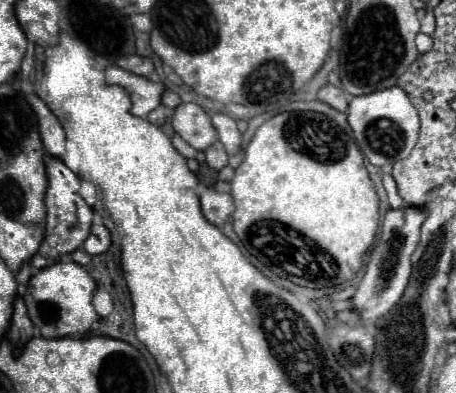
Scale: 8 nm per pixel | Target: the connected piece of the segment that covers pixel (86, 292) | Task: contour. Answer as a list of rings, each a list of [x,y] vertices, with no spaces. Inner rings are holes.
[[[74,261],[54,263],[50,267],[40,269],[36,275],[30,277],[24,303],[40,335],[48,339],[56,339],[56,337],[66,337],[74,333],[86,333],[90,325],[98,319],[98,313],[92,307],[94,291],[96,291],[96,281],[86,271],[86,267]]]

